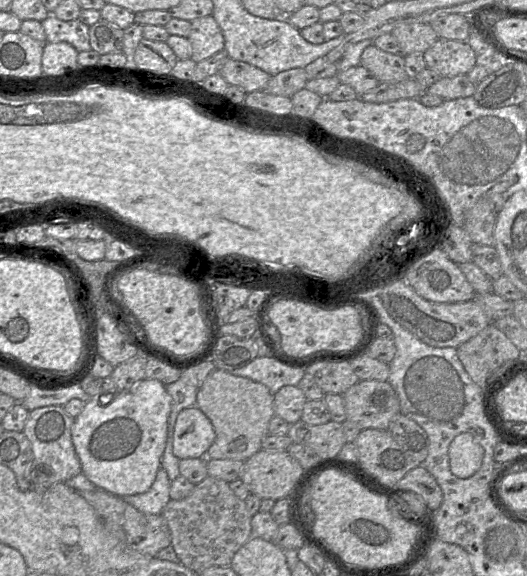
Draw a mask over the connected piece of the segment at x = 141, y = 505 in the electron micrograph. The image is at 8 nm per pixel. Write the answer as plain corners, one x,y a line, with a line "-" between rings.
160,468
147,492
125,496
123,500
142,513
160,515
170,501
170,483
166,471

